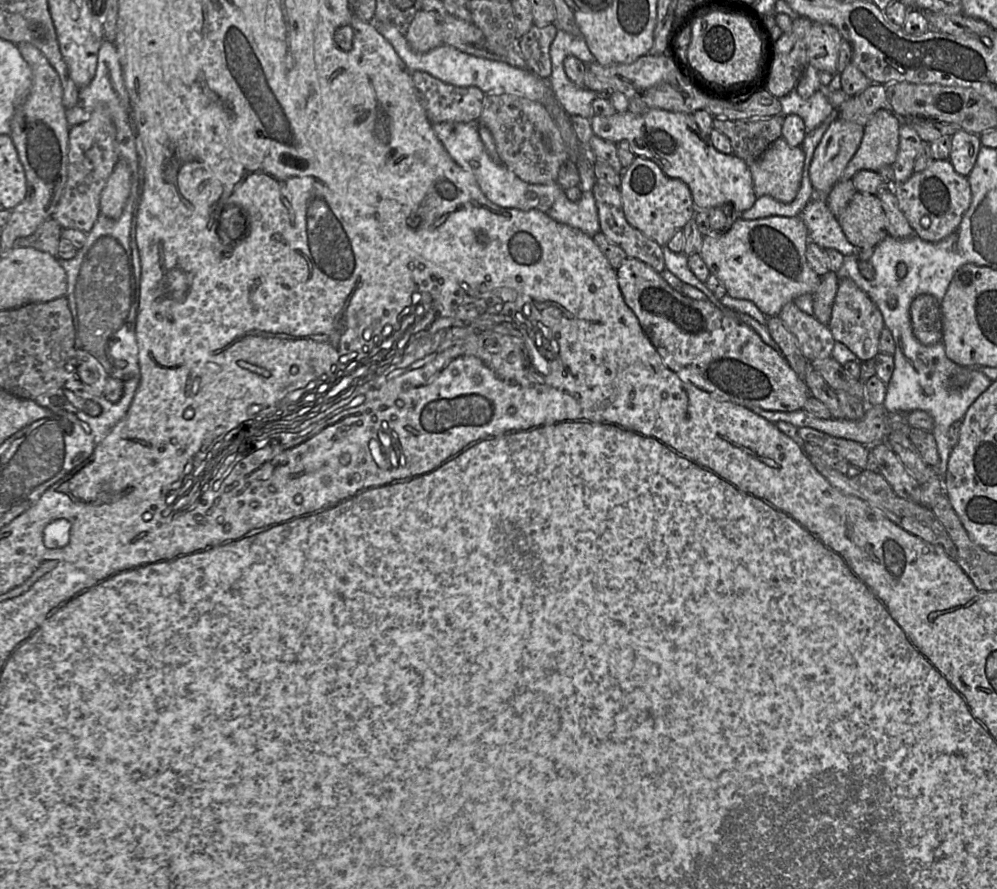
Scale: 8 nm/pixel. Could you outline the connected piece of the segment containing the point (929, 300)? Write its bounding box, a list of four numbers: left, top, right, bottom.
[910,294,943,346]

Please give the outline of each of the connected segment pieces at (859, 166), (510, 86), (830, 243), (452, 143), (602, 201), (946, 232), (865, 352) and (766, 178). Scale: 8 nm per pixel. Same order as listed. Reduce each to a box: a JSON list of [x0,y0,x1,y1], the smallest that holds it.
[[839,109,903,181],[375,21,550,106],[799,197,858,257],[432,121,564,212],[592,183,665,273],[892,159,972,243],[828,278,885,362],[749,137,805,203]]

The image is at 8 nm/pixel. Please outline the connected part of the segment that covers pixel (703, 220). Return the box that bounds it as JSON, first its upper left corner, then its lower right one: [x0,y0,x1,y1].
[695,204,741,236]

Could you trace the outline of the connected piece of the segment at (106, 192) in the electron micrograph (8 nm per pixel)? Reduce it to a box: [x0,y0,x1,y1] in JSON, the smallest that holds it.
[100,159,130,219]

